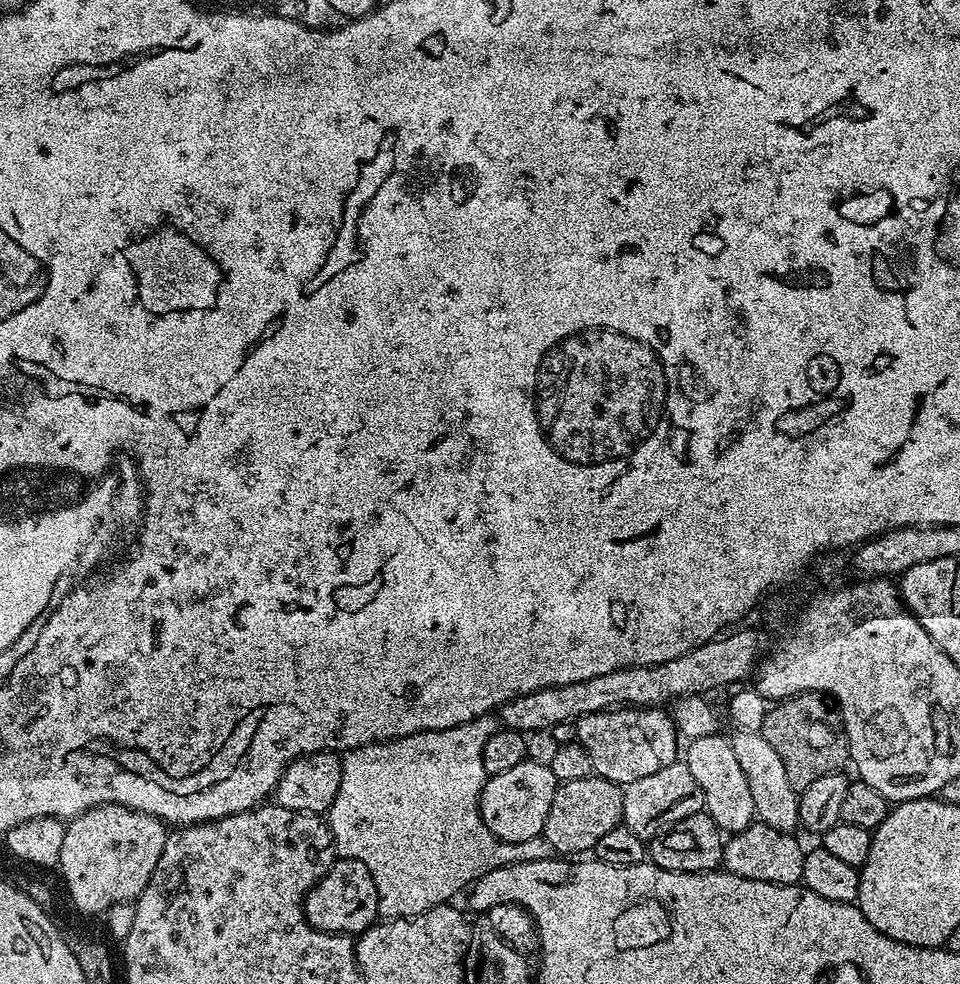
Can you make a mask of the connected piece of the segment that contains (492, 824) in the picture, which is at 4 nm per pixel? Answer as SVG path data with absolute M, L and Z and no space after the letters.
M523 760L503 774L494 774L485 780L480 795L480 813L498 839L508 844L525 844L543 833L557 787L558 782L547 764Z

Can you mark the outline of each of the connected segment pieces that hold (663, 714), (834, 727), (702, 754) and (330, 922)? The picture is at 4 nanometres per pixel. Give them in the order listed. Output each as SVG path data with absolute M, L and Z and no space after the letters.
M617 706L581 716L574 725L578 743L584 747L586 754L590 754L593 773L612 783L626 786L662 770L662 766L677 763L676 724L663 707Z
M802 692L798 696L773 703L758 731L782 757L782 766L786 766L786 778L790 778L790 786L798 790L810 786L810 782L822 778L822 774L841 771L845 767L843 764L849 763L844 719L819 692Z
M715 734L708 737L698 737L688 744L688 757L686 763L690 774L694 774L694 782L702 786L704 795L704 807L708 815L714 818L714 822L720 827L720 831L725 834L735 834L746 830L756 820L754 810L754 797L750 794L750 785L746 782L746 774L742 774L742 766L738 766L738 758L732 749L731 739L727 735Z
M337 859L332 867L325 871L322 879L304 895L304 917L311 928L320 932L337 934L359 934L365 932L372 924L377 923L378 886L370 878L370 870L357 860Z

